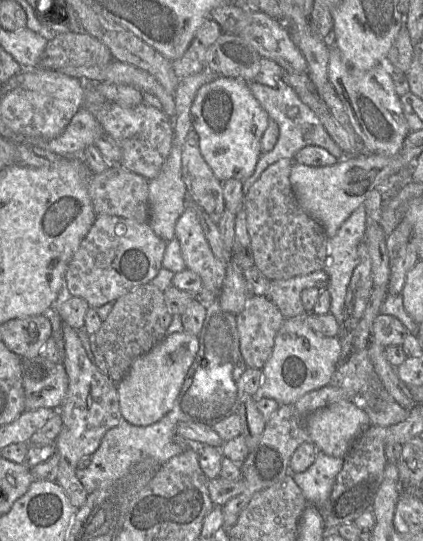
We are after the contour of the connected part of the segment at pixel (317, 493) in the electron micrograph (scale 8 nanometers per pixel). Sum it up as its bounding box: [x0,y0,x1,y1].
[289,451,343,506]

